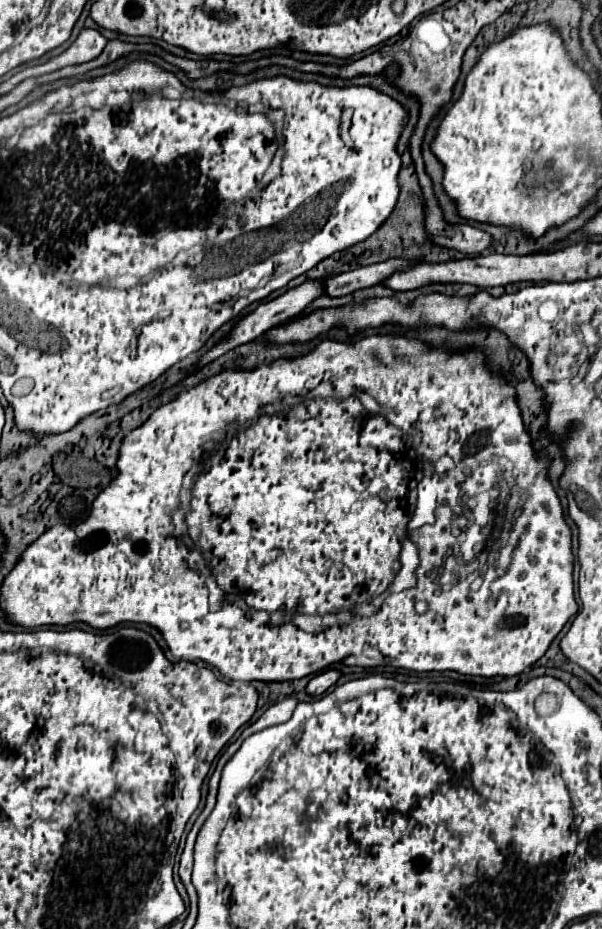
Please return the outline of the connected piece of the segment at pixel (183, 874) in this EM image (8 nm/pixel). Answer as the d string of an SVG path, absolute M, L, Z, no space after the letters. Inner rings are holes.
M204 806L202 814L196 818L196 822L194 822L194 826L192 826L190 834L188 834L188 840L186 840L186 846L184 846L182 858L180 858L180 870L178 870L178 872L180 872L180 880L184 882L184 886L186 886L188 894L190 894L190 902L194 902L194 898L196 898L196 890L194 890L194 886L192 886L192 882L190 882L190 874L192 874L192 850L194 850L194 840L196 840L196 836L198 836L198 830L202 828L204 820L206 820L206 818L208 818L208 814L212 812L212 808L214 808L214 806Z

